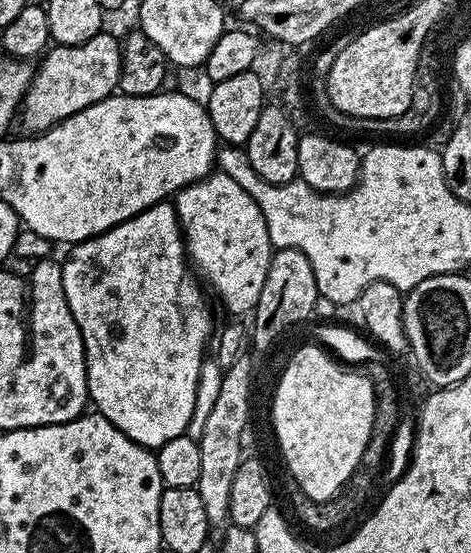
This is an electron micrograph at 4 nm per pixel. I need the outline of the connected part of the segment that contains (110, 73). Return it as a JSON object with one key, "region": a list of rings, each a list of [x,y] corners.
{"region":[[[107,34],[94,35],[89,37],[89,41],[72,47],[52,46],[42,56],[39,67],[34,68],[31,84],[23,94],[21,110],[17,115],[18,122],[23,122],[27,130],[24,132],[45,132],[81,109],[116,94],[123,53],[120,40]]]}

